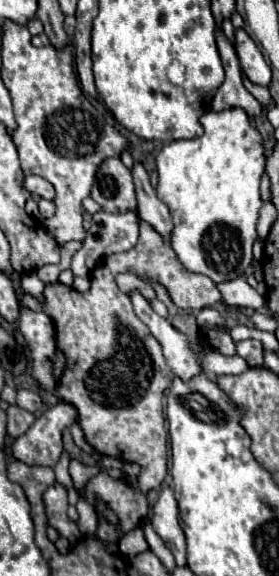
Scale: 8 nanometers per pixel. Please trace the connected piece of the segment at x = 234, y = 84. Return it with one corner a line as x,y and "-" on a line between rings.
217,30
217,46
221,54
221,62
225,68
225,80
219,86
215,98
213,98
213,110
223,112
231,110
233,106
239,106
245,110
245,114
255,120
261,116
261,104
247,92
247,88
241,82
241,66
235,48
229,44
225,34

